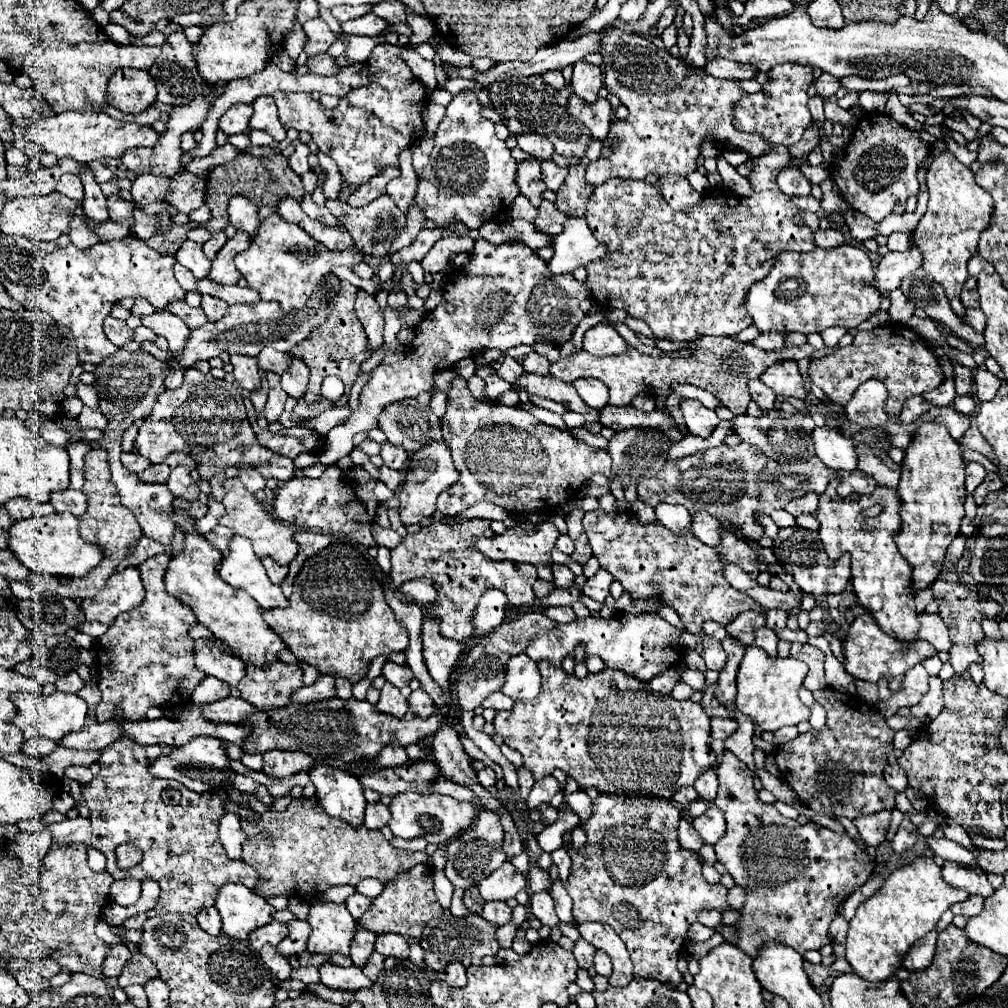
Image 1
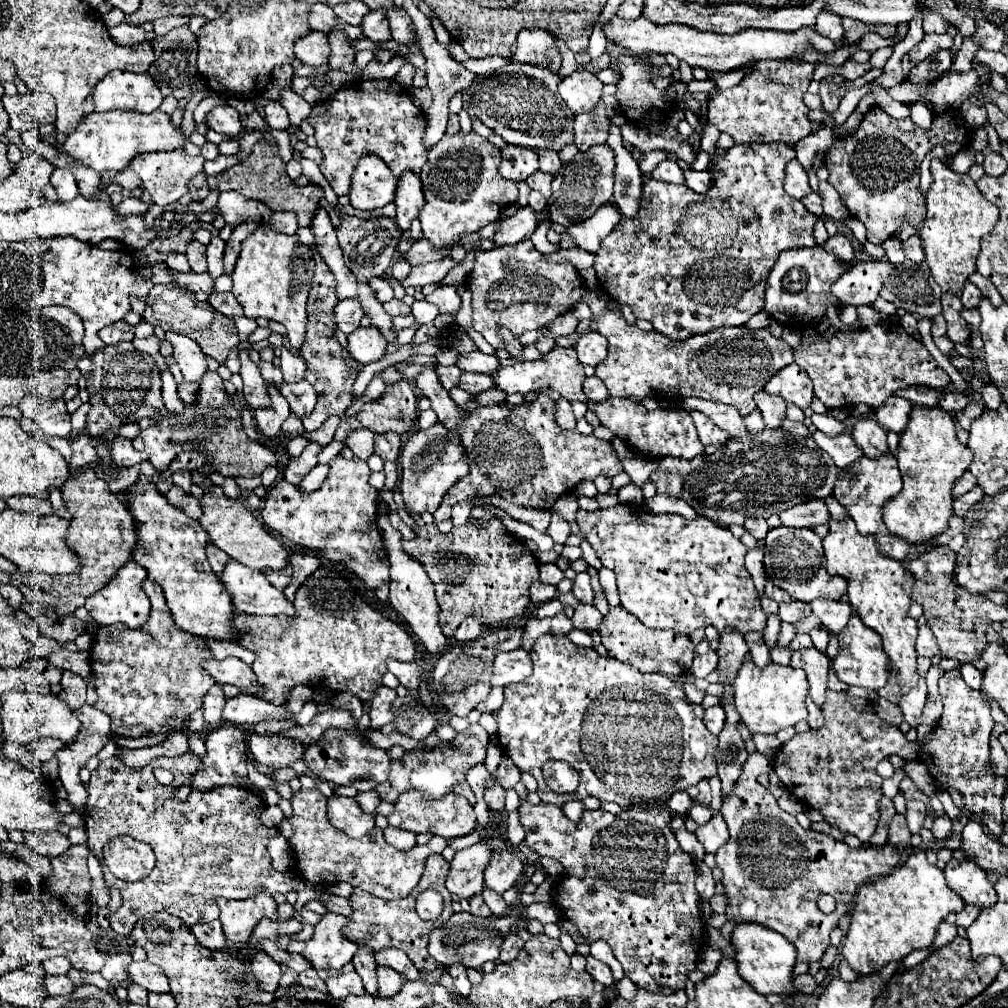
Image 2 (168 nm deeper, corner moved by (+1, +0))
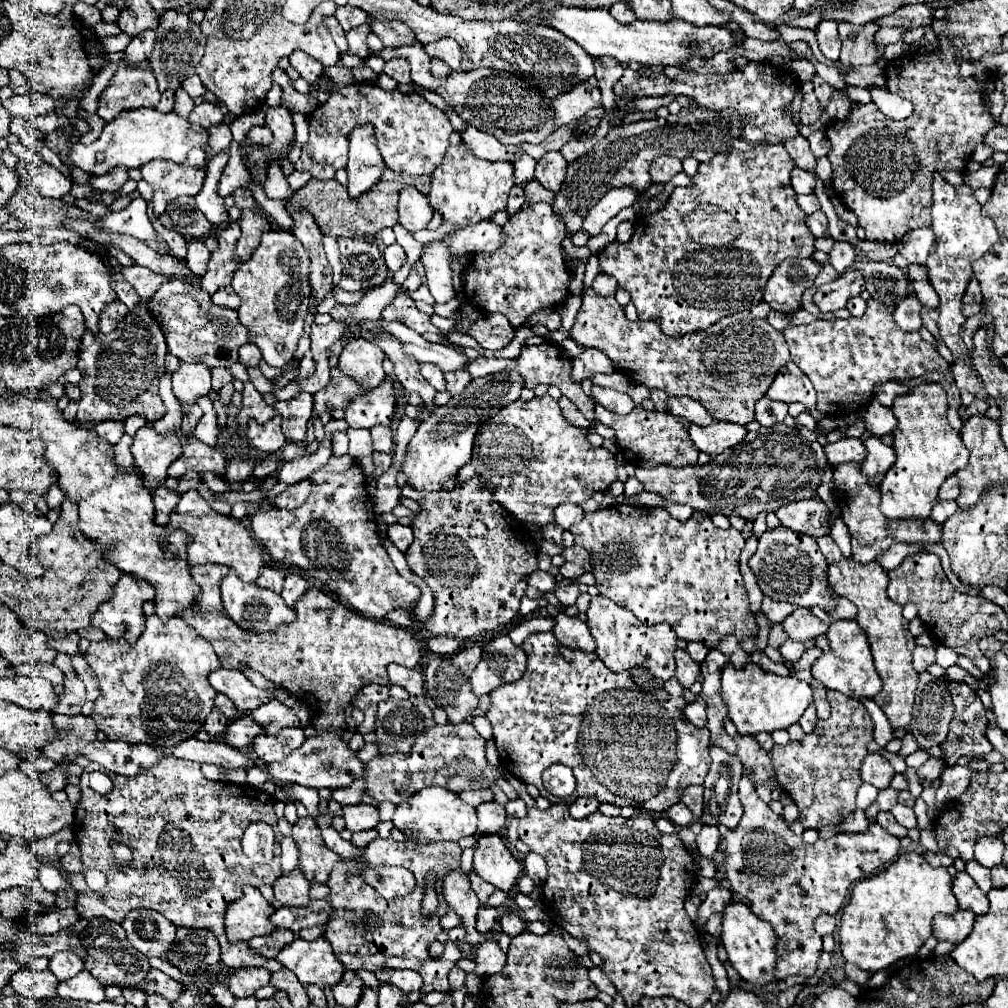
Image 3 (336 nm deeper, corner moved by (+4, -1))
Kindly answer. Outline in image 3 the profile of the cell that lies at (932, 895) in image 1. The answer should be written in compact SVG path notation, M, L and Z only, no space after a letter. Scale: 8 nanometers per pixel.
M908 852L902 854L896 862L892 862L880 874L860 880L848 904L844 906L842 920L840 920L840 950L846 962L856 964L862 970L878 972L888 968L900 958L912 956L920 950L920 946L932 936L932 918L936 914L954 914L958 910L958 902L952 896L952 878L946 868L932 868L920 854Z

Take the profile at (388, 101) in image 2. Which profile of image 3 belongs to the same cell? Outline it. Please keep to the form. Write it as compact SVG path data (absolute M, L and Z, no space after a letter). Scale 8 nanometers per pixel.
M330 82L330 96L324 104L320 104L310 116L310 138L308 142L302 146L302 154L296 160L296 170L304 170L308 172L312 178L316 180L332 180L336 170L346 168L346 160L348 160L348 134L360 126L360 124L372 124L374 126L374 134L378 140L378 148L380 154L386 162L386 166L398 174L410 174L410 176L420 176L420 174L432 174L432 170L436 170L436 166L440 166L440 162L444 160L446 148L448 148L448 136L452 134L452 124L446 118L446 114L432 106L428 100L424 100L418 94L402 94L400 90L382 90L376 84L346 84L346 86L338 86L334 82Z

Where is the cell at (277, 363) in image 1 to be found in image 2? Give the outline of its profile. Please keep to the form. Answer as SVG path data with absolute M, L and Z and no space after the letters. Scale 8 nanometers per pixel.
M281 347L281 371L283 371L283 381L293 383L293 381L301 381L305 375L305 361L291 353L287 347Z

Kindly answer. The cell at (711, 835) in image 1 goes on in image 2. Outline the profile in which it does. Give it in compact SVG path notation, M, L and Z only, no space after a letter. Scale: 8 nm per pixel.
M715 813L705 825L699 825L699 829L695 831L695 835L703 843L703 847L705 847L707 853L715 853L721 845L727 843L729 831L727 831L727 825L725 825L723 817L719 813Z

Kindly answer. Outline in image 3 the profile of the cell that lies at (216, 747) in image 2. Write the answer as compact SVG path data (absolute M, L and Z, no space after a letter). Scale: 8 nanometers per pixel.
M238 716L236 720L232 720L228 724L224 740L232 748L244 748L244 746L248 746L252 742L252 738L256 738L256 734L264 734L264 728L252 718Z

